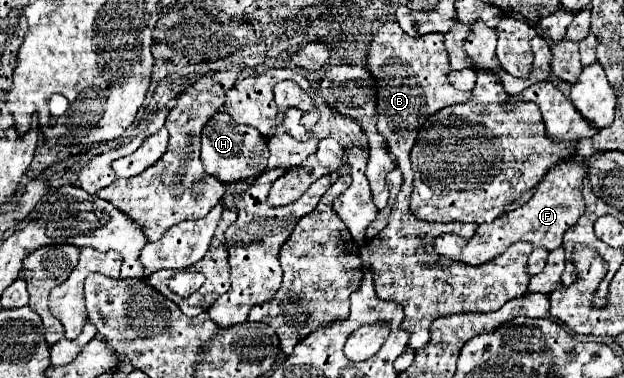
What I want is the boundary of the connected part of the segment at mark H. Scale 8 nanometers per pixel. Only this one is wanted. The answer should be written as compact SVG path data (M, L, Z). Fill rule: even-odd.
M216 113L202 131L202 165L208 175L214 175L222 183L236 183L252 179L264 173L268 161L266 139L248 125L238 125L228 113Z

